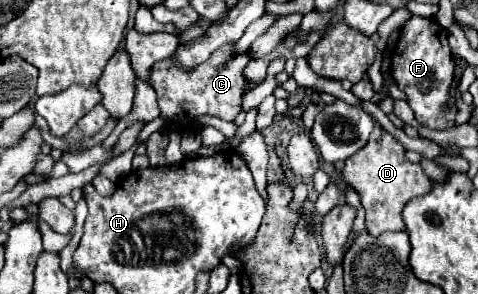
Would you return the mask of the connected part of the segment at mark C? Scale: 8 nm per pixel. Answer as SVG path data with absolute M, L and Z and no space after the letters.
M235 42L221 46L211 54L209 60L195 68L179 66L175 56L155 62L149 70L149 82L157 92L161 118L165 118L165 128L173 128L175 122L187 124L185 128L189 128L189 124L201 116L217 116L221 120L233 122L241 112L243 88L247 86L243 68L249 62L251 62L249 52L243 54L235 52Z

